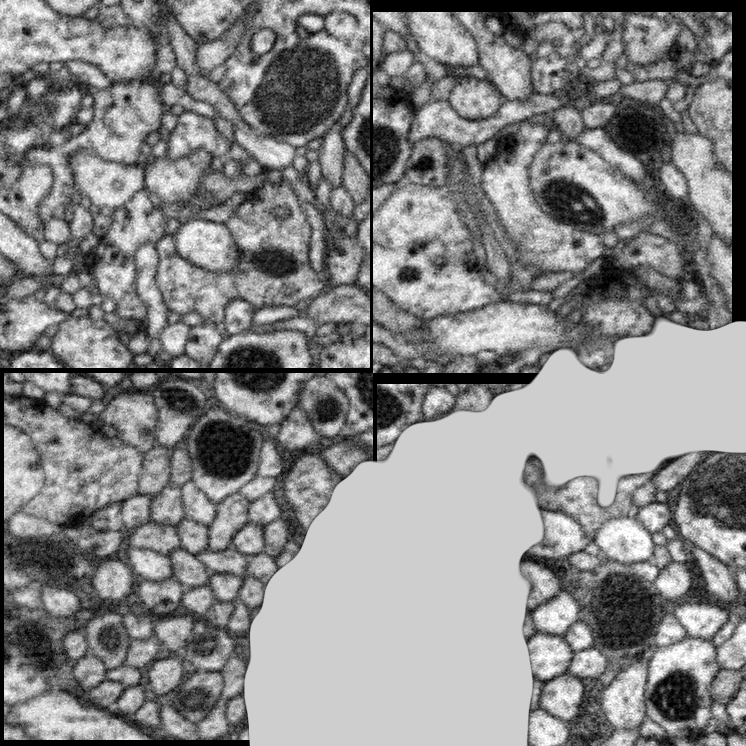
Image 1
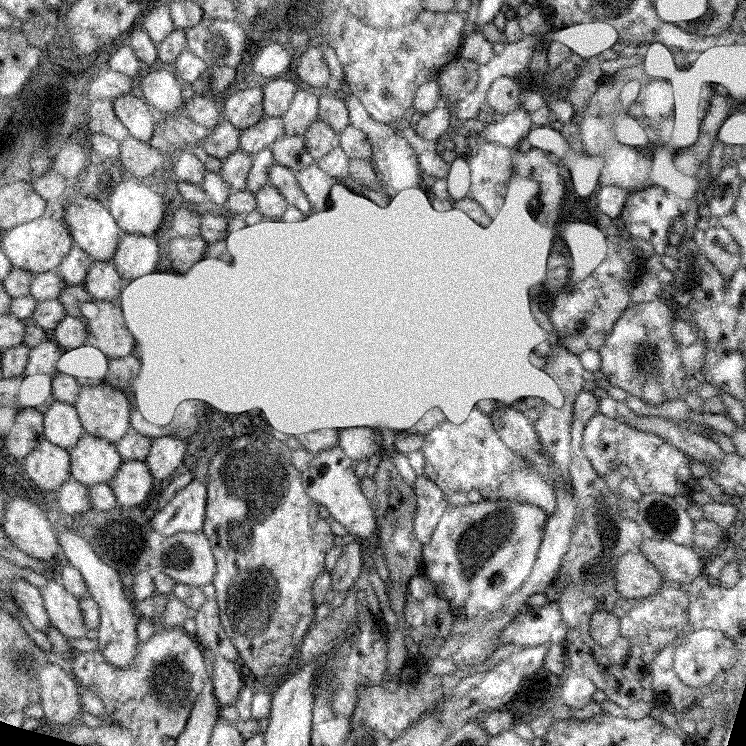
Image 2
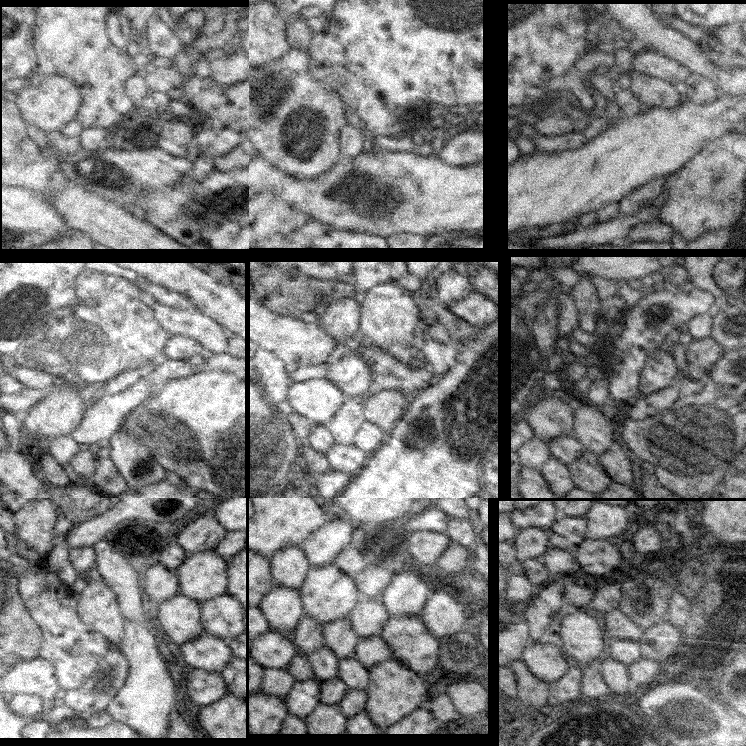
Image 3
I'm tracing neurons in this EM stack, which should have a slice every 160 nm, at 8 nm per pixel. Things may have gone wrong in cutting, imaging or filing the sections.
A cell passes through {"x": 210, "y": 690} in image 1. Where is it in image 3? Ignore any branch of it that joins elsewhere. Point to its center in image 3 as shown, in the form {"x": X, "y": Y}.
{"x": 546, "y": 660}

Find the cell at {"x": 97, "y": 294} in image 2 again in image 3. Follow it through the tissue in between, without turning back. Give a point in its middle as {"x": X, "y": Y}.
{"x": 369, "y": 615}

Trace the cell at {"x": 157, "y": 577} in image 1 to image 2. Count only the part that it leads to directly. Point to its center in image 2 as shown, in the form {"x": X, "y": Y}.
{"x": 277, "y": 96}

